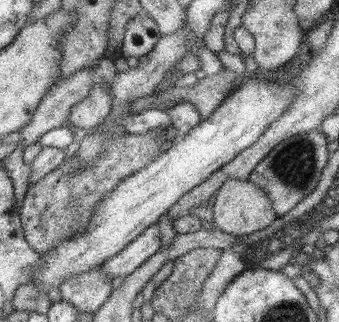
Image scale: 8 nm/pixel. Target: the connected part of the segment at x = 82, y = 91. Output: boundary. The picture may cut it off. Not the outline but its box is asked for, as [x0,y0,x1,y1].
[18,56,115,150]

